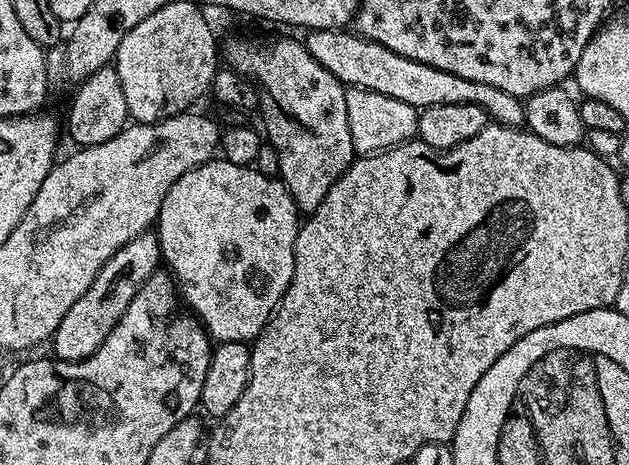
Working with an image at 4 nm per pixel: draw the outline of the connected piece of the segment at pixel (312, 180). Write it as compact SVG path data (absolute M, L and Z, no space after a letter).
M229 38L226 42L224 39L223 62L228 69L237 71L238 74L248 78L254 86L259 88L259 111L261 110L261 118L265 121L263 134L268 145L273 146L279 156L279 177L291 192L298 211L305 216L313 214L315 208L319 208L319 204L323 204L323 196L327 196L327 192L331 192L331 184L335 184L335 180L339 180L343 176L343 172L352 164L355 157L355 151L351 144L351 128L347 124L347 96L345 95L347 87L345 83L340 82L335 76L331 76L331 72L327 72L327 68L323 68L323 64L319 64L319 60L315 60L315 56L311 56L307 47L298 39L296 42L293 38L277 38L274 42L265 43L252 42L249 38Z

